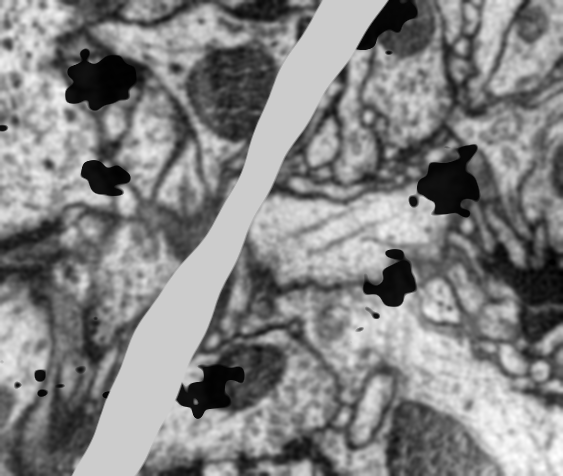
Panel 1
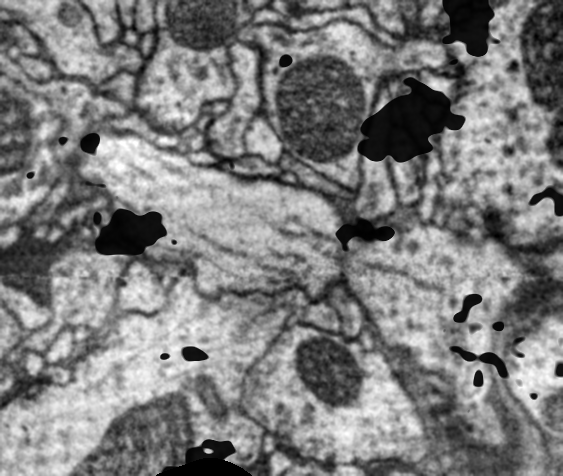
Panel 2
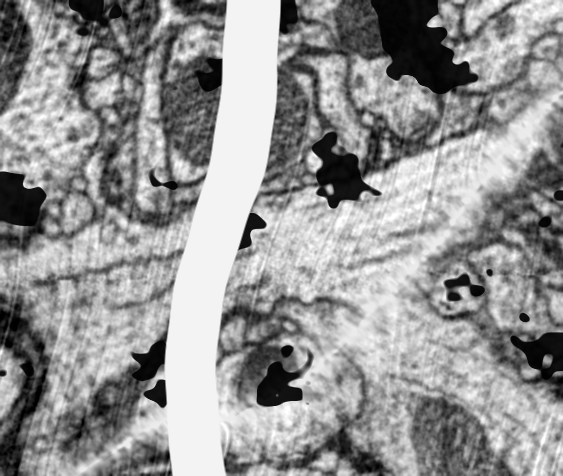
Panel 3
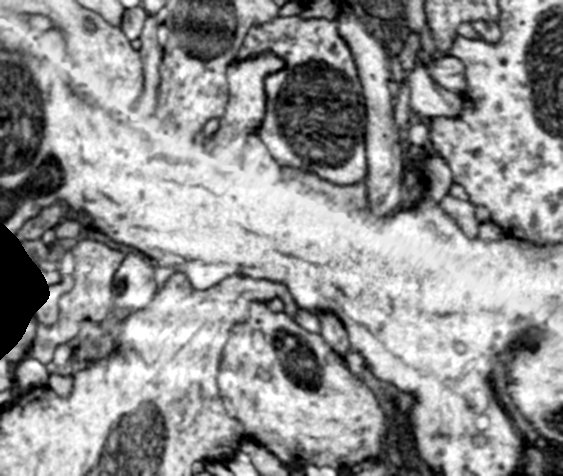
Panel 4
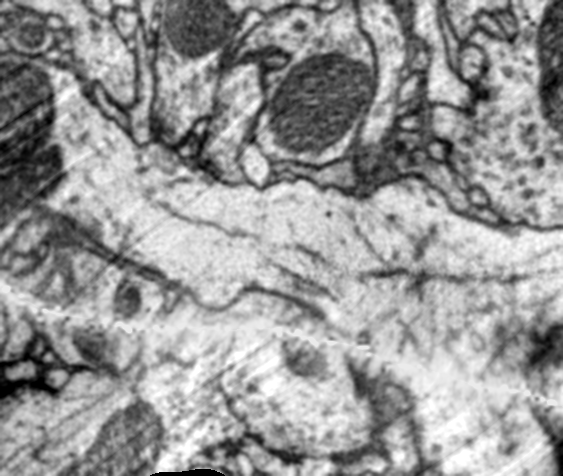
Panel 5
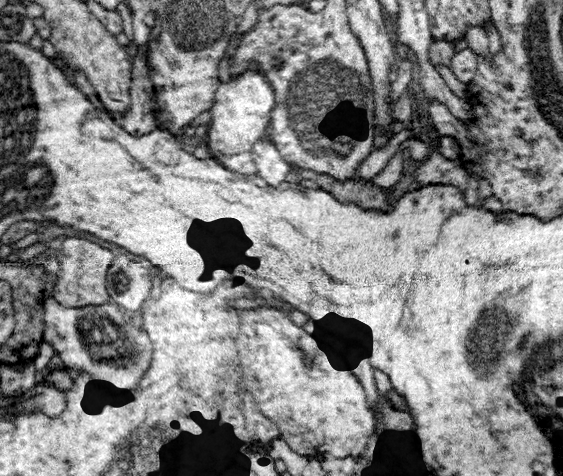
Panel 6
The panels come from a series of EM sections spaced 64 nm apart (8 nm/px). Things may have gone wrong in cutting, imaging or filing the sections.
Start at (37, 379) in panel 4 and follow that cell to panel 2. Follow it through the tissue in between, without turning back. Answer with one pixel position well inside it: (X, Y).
(33, 363)

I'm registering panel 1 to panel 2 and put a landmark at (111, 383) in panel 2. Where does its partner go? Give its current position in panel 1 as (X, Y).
(467, 392)

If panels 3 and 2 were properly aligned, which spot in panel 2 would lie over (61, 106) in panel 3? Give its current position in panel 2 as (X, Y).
(476, 103)

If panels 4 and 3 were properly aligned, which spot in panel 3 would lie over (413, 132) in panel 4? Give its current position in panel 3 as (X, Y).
(122, 127)

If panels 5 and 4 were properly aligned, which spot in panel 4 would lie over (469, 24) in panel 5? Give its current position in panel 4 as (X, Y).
(452, 38)

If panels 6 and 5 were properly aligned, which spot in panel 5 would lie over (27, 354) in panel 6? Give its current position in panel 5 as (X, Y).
(24, 360)

